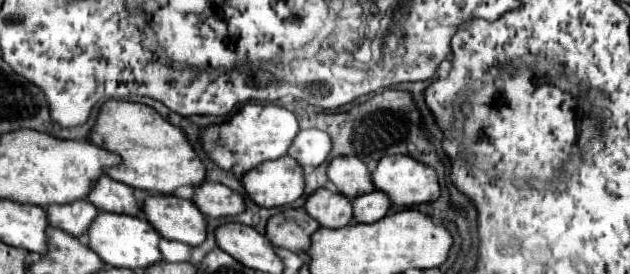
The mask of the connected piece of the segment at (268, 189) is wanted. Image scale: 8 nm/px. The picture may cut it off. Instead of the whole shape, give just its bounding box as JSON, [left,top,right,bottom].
[240,157,304,207]

